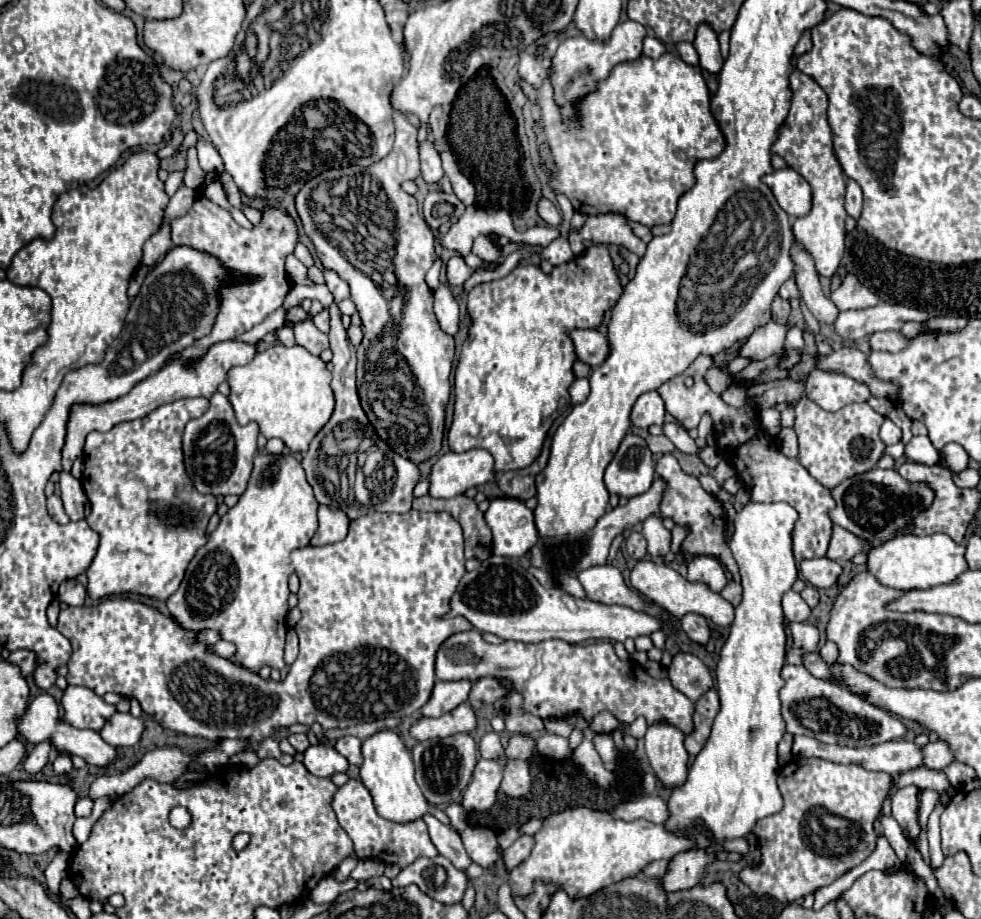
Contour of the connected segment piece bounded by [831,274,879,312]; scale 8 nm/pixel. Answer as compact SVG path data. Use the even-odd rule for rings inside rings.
M845 276L843 284L831 294L833 304L843 310L857 310L857 308L871 308L879 304L879 298L867 290L855 276Z

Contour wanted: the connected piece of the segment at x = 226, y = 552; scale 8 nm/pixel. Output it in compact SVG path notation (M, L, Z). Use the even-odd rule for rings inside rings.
M259 454L255 456L255 468L251 472L247 490L239 496L239 502L221 518L217 530L209 536L207 544L197 550L191 560L185 578L179 590L167 600L171 616L187 630L217 630L221 640L233 642L237 652L233 656L235 664L241 664L253 672L259 672L263 666L281 670L284 661L285 614L287 606L287 578L293 574L289 566L289 554L295 548L303 548L311 542L311 536L317 530L317 500L313 488L309 486L301 462L291 454Z

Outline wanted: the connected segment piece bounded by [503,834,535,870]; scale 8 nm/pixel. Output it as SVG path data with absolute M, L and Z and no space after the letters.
M523 834L515 840L515 844L503 852L503 860L505 860L505 866L509 870L513 870L515 866L519 866L529 854L531 854L531 848L535 846L535 840L531 840L531 834Z

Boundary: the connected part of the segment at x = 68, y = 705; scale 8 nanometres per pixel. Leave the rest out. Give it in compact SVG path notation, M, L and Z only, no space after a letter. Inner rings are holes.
M67 686L61 706L65 710L65 722L75 728L89 728L95 732L99 732L103 724L117 712L113 704L107 704L101 696L85 686Z

